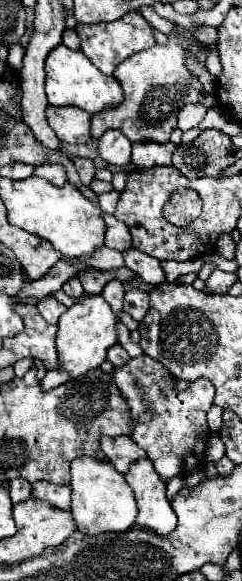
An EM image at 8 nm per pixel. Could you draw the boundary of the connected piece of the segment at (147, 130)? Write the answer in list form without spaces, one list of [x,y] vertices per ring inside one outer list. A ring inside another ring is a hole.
[[[175,25],[167,35],[165,45],[153,45],[151,49],[139,51],[127,57],[113,73],[113,77],[123,87],[123,103],[115,109],[103,109],[103,113],[95,113],[91,119],[91,135],[101,137],[109,129],[119,129],[131,143],[169,143],[171,133],[177,129],[177,113],[189,103],[201,103],[205,97],[203,83],[187,69],[185,59],[191,53],[195,59],[205,65],[207,49],[195,39],[195,31],[201,25],[183,27]],[[181,39],[187,41],[187,47],[181,47]]]

